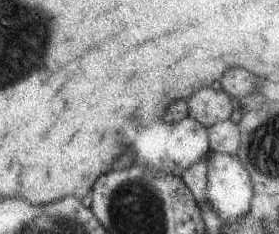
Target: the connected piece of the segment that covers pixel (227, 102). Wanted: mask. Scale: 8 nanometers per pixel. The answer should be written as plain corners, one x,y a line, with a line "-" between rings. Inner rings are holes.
211,87
197,89
187,98
188,116
204,127
230,118
236,102
225,91
215,91

